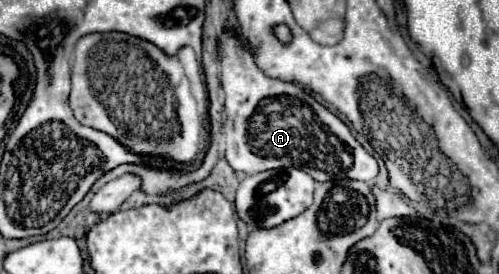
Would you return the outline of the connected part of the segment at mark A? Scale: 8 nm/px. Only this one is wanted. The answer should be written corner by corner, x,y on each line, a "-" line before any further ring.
225,34
221,42
221,80
227,114
227,126
223,130
225,140
229,142
225,158
235,172
257,174
271,168
297,166
309,172
317,182
327,182
329,178
377,180
379,162
355,140
345,122
301,86
265,76
255,64
255,58
235,36

